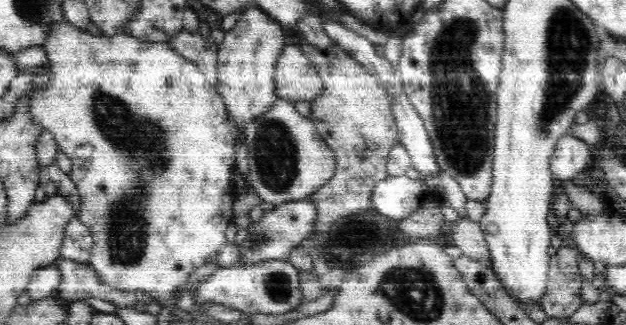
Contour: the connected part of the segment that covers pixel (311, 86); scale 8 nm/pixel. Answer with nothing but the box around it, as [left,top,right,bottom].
[276,44,320,101]

